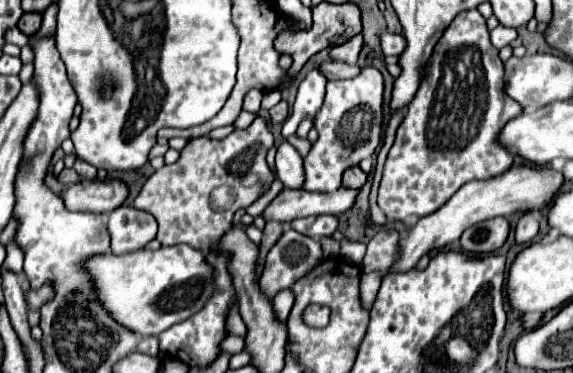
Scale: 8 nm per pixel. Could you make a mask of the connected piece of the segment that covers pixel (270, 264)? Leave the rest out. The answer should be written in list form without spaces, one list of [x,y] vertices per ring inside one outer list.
[[[284,229],[280,239],[266,255],[260,287],[268,297],[274,297],[280,289],[292,287],[294,281],[310,273],[310,269],[322,261],[322,247],[316,239],[294,229]]]

